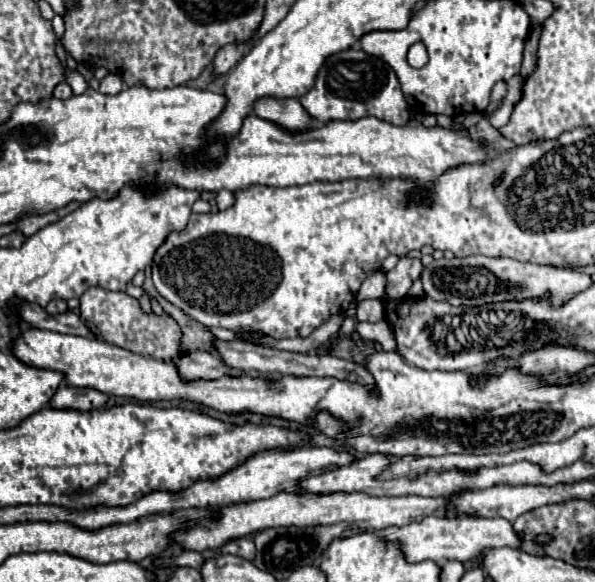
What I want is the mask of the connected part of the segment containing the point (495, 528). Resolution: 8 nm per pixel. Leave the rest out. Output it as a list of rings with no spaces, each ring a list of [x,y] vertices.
[[[427,516],[421,522],[407,524],[403,528],[387,528],[377,530],[377,534],[385,540],[397,540],[401,550],[409,562],[425,562],[433,560],[437,564],[445,564],[449,560],[475,560],[483,550],[489,548],[515,548],[519,550],[523,544],[521,532],[513,530],[513,524],[505,518],[437,518]]]

